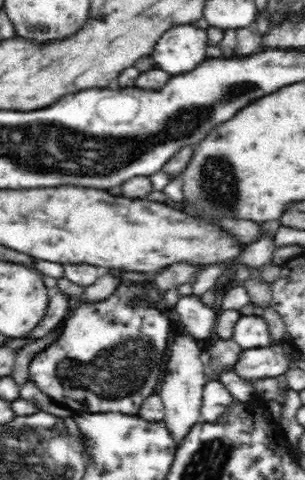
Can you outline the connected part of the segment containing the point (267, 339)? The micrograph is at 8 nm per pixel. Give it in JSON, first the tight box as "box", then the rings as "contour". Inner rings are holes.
{"box":[233,316,286,349],"contour":[[[242,316],[234,326],[233,338],[242,349],[252,349],[256,347],[268,347],[283,349],[286,345],[278,340],[274,340],[268,330],[268,324],[262,316]]]}

